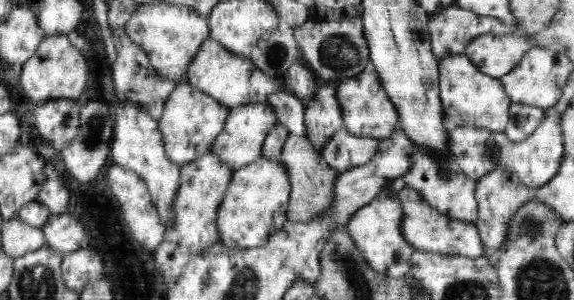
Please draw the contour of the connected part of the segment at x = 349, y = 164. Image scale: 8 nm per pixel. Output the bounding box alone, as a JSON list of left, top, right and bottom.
[320,129,379,172]

